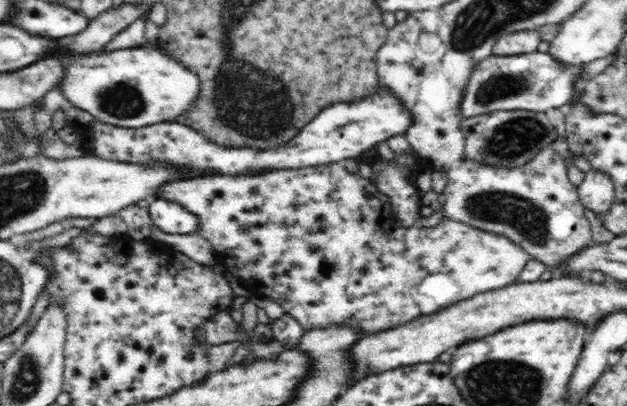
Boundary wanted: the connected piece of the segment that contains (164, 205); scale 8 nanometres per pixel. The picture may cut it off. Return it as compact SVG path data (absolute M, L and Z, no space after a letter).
M162 198L152 199L148 212L152 225L164 233L182 235L197 233L199 221L196 215L176 202Z

